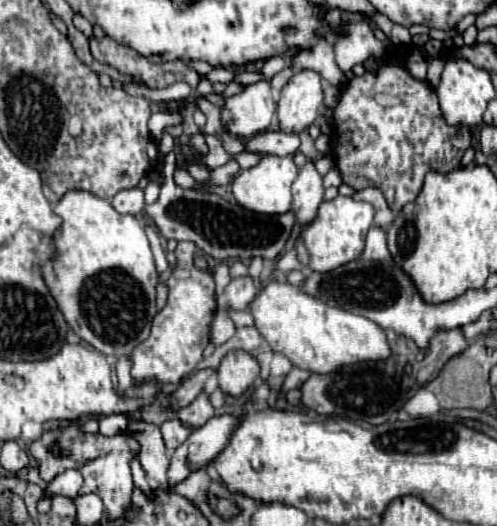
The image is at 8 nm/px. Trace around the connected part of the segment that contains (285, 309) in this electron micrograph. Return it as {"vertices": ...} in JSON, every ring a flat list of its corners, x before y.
{"vertices":[[268,282,252,300,250,314,256,330,274,352,288,356,294,366,314,374,328,374,348,362,380,360,390,354,386,334,380,326,348,310,328,306,320,298,306,294,302,288,288,282]]}

